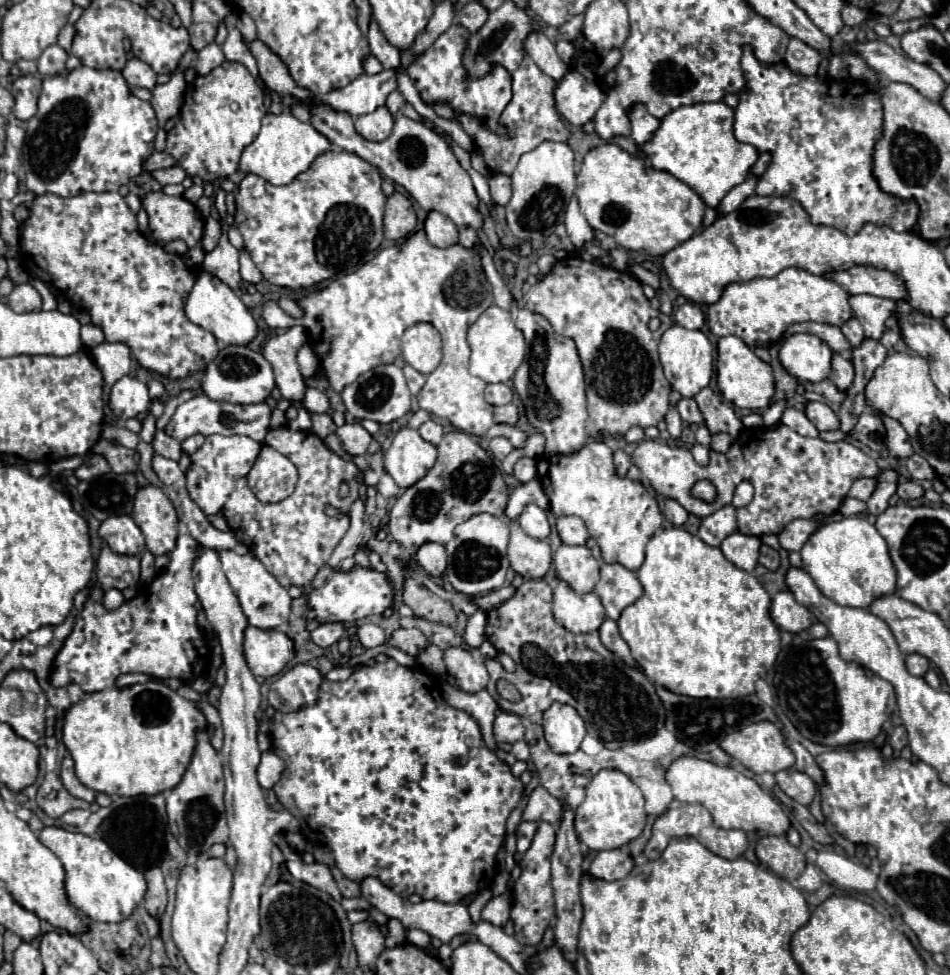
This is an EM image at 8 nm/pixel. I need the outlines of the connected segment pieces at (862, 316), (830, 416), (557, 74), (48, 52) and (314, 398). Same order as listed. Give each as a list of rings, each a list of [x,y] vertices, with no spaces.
[[[868,294],[850,296],[850,306],[856,312],[856,320],[862,324],[866,338],[880,340],[884,322],[896,310],[896,302],[888,298],[876,298]]]
[[[808,402],[806,416],[814,422],[818,430],[840,430],[840,420],[836,412],[822,402]]]
[[[530,32],[524,40],[524,50],[538,64],[538,68],[554,80],[560,80],[568,72],[568,66],[558,58],[554,44],[542,32]]]
[[[58,44],[48,46],[38,58],[38,72],[42,76],[56,76],[66,70],[66,60],[68,60],[68,54],[64,48],[60,48]]]
[[[308,388],[306,390],[306,396],[304,396],[304,406],[310,410],[310,412],[328,412],[330,410],[330,400],[324,392],[316,390],[316,388]]]

